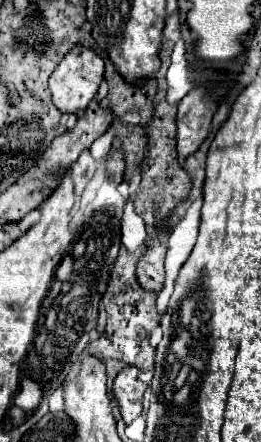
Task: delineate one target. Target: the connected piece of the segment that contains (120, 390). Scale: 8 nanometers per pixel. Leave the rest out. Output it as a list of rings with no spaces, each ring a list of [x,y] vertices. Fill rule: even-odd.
[[[125,367],[113,381],[113,397],[119,403],[125,423],[131,423],[135,417],[139,417],[143,409],[143,393],[147,385],[137,379],[137,373],[137,367]]]

